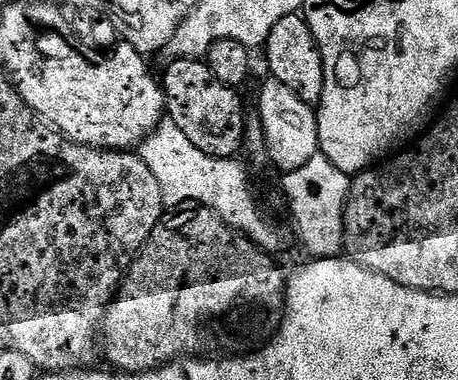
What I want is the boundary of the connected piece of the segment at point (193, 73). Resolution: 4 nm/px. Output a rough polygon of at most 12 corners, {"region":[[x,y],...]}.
{"region":[[198,57],[160,75],[165,114],[213,159],[244,147],[242,99]]}

